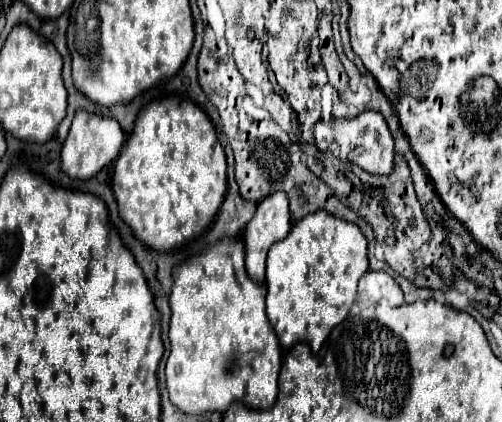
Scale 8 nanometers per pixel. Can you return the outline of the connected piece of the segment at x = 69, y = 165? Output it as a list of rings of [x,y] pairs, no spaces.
[[[77,111],[75,117],[73,117],[69,135],[63,143],[61,167],[71,179],[91,179],[105,165],[109,165],[117,159],[123,143],[125,143],[125,133],[115,119],[93,115],[93,113],[87,113],[87,111]]]

